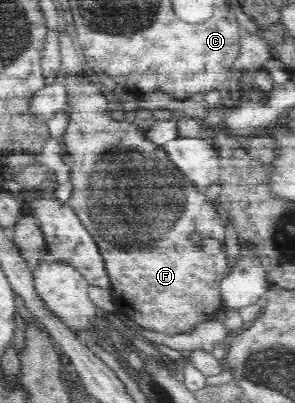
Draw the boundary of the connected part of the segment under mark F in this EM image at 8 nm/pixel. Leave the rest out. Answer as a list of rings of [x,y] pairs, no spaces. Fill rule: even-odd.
[[[61,68],[58,77],[62,77],[68,105],[68,126],[66,126],[66,130],[60,139],[65,160],[70,167],[70,181],[73,185],[71,195],[66,203],[71,205],[83,225],[87,228],[87,231],[94,237],[95,243],[103,255],[103,261],[106,264],[107,273],[111,279],[111,300],[115,305],[116,313],[125,313],[134,320],[138,326],[144,328],[144,330],[154,330],[154,332],[164,332],[164,334],[184,334],[184,332],[192,332],[194,326],[198,326],[198,324],[202,324],[202,322],[210,322],[210,320],[217,319],[219,309],[222,308],[220,281],[225,277],[224,272],[226,264],[228,264],[226,252],[224,252],[224,248],[222,248],[218,254],[208,255],[202,249],[201,242],[196,243],[190,239],[192,232],[196,232],[197,230],[201,232],[203,238],[216,238],[216,240],[224,242],[225,223],[217,203],[210,201],[207,194],[203,195],[200,190],[194,186],[194,183],[189,182],[188,178],[184,178],[181,171],[172,163],[168,153],[161,146],[148,142],[148,140],[143,138],[144,131],[142,131],[142,126],[137,126],[136,123],[120,125],[110,117],[110,113],[108,113],[109,102],[100,92],[99,84],[84,74],[65,73],[64,68]]]

